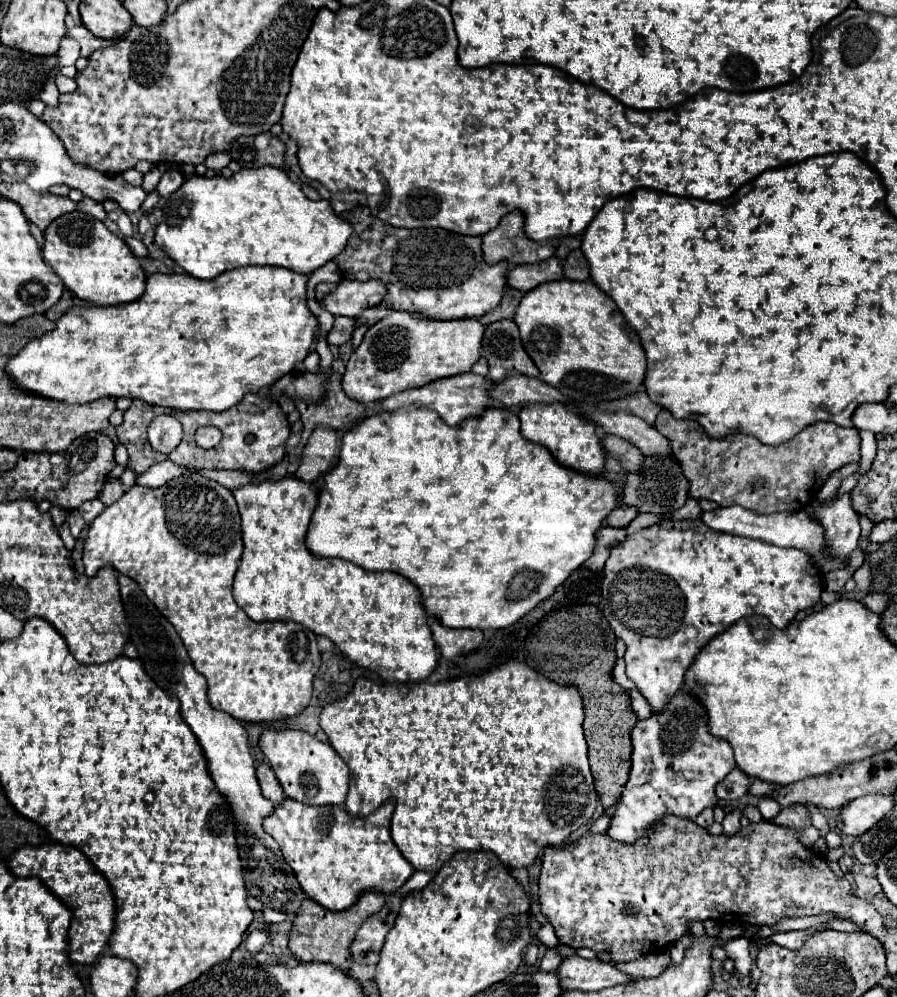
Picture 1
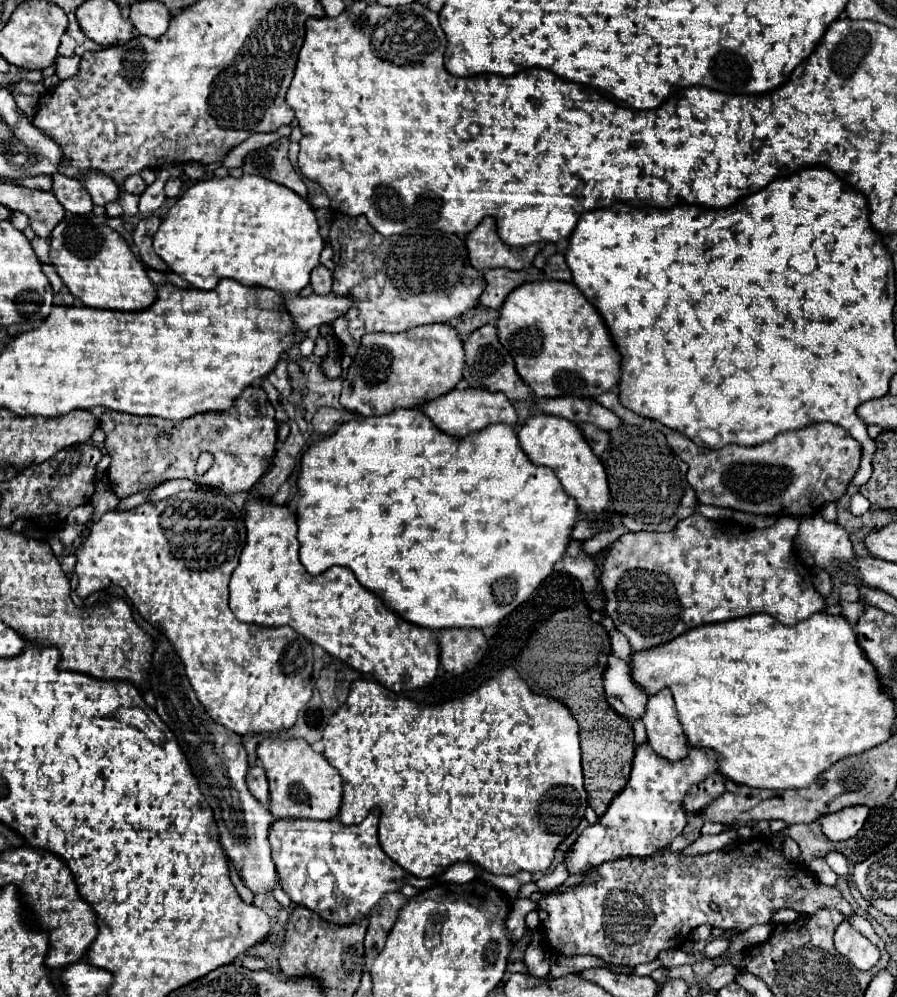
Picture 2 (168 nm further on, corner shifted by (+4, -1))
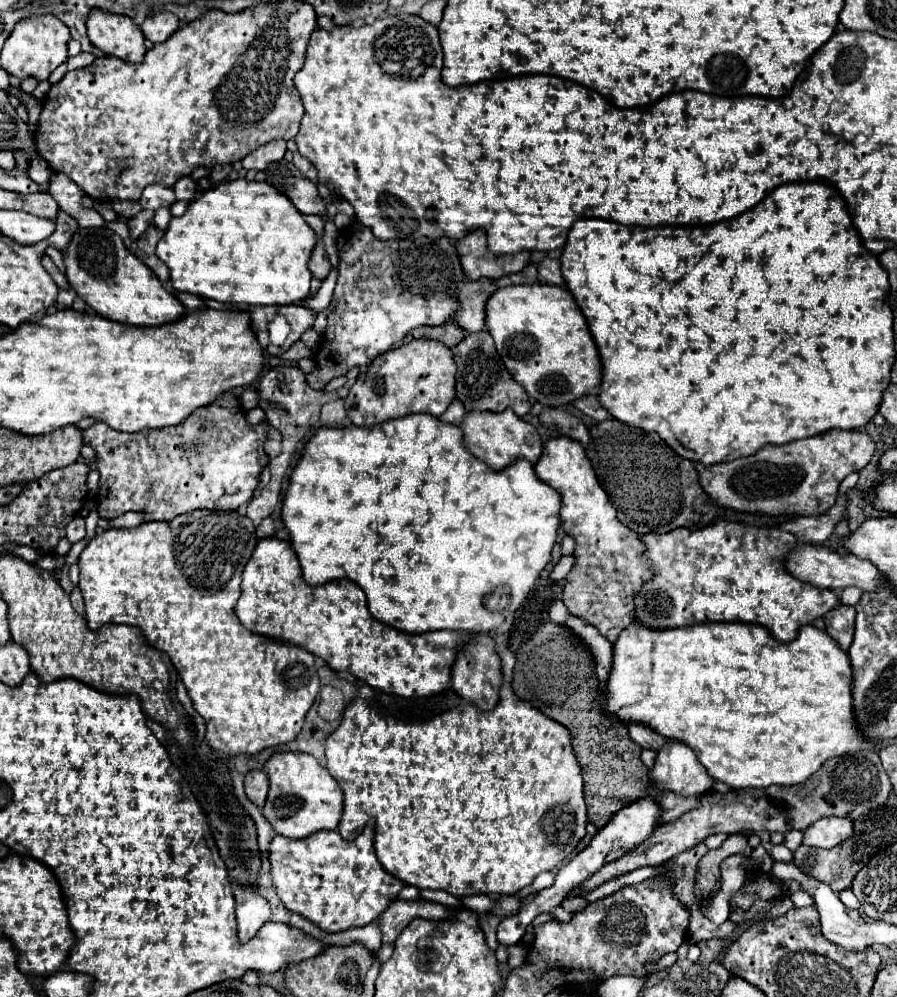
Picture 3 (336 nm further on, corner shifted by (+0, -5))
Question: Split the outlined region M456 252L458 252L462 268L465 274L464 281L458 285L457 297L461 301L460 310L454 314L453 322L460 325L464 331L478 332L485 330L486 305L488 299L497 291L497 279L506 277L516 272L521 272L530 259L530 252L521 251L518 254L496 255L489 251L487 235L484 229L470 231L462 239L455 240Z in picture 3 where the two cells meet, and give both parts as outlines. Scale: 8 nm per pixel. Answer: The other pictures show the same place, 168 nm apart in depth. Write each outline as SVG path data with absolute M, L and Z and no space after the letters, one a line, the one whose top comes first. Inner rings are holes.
M484 229L470 231L462 239L455 240L465 278L477 281L481 277L500 279L521 272L530 259L530 252L496 255L489 251Z
M481 277L473 281L464 278L458 285L457 297L461 301L461 307L454 314L453 322L467 332L485 330L486 305L498 288L497 280L494 279Z

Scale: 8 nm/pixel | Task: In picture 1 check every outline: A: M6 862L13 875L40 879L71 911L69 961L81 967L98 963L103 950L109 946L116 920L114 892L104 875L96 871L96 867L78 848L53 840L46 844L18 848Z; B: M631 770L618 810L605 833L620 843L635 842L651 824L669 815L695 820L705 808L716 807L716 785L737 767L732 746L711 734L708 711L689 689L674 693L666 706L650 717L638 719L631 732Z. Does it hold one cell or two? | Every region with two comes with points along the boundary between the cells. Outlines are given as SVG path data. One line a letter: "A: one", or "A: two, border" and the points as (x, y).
A: one
B: one

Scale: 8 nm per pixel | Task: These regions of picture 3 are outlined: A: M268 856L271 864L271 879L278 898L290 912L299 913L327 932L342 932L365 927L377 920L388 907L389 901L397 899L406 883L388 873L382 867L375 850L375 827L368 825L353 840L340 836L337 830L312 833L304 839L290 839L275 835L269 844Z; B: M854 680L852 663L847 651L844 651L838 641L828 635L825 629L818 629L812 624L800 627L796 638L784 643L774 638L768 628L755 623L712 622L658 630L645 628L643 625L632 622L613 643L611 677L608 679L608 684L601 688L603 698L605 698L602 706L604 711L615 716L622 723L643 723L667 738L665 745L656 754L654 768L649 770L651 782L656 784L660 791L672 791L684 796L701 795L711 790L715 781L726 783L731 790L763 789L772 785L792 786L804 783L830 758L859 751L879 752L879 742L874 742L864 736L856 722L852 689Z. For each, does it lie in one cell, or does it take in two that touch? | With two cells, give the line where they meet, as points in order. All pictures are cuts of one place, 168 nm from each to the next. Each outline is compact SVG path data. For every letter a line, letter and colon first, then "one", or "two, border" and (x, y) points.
A: one
B: two, border (667, 738), (676, 738), (683, 741), (695, 754), (707, 774), (715, 780)

